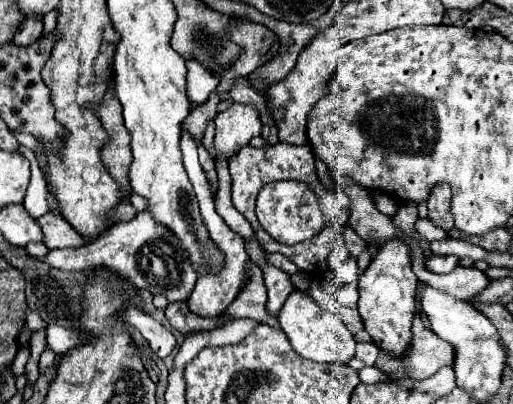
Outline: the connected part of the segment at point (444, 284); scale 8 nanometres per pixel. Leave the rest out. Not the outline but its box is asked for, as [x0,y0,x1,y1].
[413,239,489,299]

